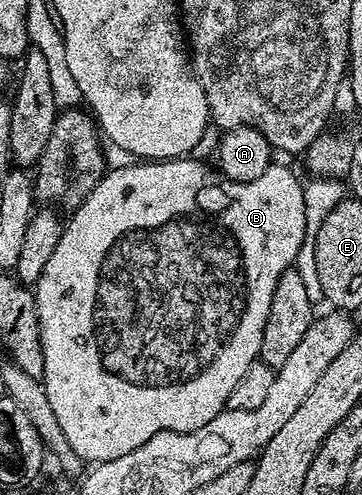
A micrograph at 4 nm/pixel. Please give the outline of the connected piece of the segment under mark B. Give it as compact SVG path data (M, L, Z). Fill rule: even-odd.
M175 158L175 159L172 159L172 160L160 160L160 161L157 161L157 162L130 162L130 163L134 163L134 164L130 164L130 165L128 165L128 166L127 166L127 168L114 168L114 167L111 167L111 168L110 168L110 169L109 169L109 171L107 171L107 172L106 172L106 173L105 173L105 175L103 175L103 177L102 177L102 181L101 181L101 182L99 182L99 183L98 183L98 184L97 184L97 186L96 186L96 187L95 187L95 188L94 188L94 189L93 189L93 190L92 190L92 194L88 194L88 198L87 198L87 199L86 199L86 200L85 200L85 202L84 202L84 203L82 203L82 205L81 205L81 206L80 206L80 207L78 207L78 208L76 208L76 209L73 209L73 212L72 212L72 215L71 215L71 216L74 216L74 217L72 217L72 218L71 218L71 220L69 220L69 219L67 219L67 220L66 220L66 221L65 221L65 224L64 224L64 227L63 227L63 230L62 230L62 237L61 237L61 238L60 238L60 242L56 242L56 250L52 250L52 258L48 258L48 266L44 266L44 274L40 274L40 278L39 278L39 279L38 279L38 282L37 282L37 284L35 284L35 285L33 285L33 288L32 288L32 291L33 291L33 294L34 294L34 301L35 301L35 302L36 302L36 314L37 314L37 315L38 315L38 325L39 325L39 326L40 326L40 346L41 346L41 347L42 347L42 349L43 349L43 350L44 350L44 374L43 374L43 375L42 375L42 379L41 379L41 381L42 381L42 385L44 385L44 386L45 386L45 387L46 387L46 393L47 393L47 394L48 394L48 402L52 402L52 411L54 411L54 412L55 412L55 413L56 413L56 419L57 419L57 420L59 420L59 422L60 422L60 430L64 430L64 435L65 435L65 436L66 436L66 437L68 437L68 442L72 442L72 450L76 450L76 454L77 454L77 455L78 455L78 456L80 456L80 457L82 457L82 459L83 459L83 461L86 461L86 462L101 462L101 461L104 461L104 460L111 460L111 459L112 459L112 458L120 458L120 454L128 454L128 453L129 453L129 452L131 452L131 451L132 451L132 450L136 450L136 449L137 449L137 448L139 448L139 447L140 447L140 446L144 446L144 445L145 445L145 444L146 444L146 443L147 443L147 442L149 442L149 441L150 441L150 439L152 439L152 437L154 437L154 436L155 436L155 435L156 435L156 434L160 434L160 433L161 433L161 432L191 432L191 431L192 431L192 430L196 430L196 429L197 429L197 428L199 428L199 427L200 427L200 426L204 426L204 425L205 425L205 424L207 424L207 423L208 423L208 422L212 422L212 418L216 418L216 414L220 414L220 413L221 413L221 412L222 412L222 410L223 410L223 408L225 408L225 407L226 407L226 399L227 399L227 398L228 398L228 394L232 394L232 390L236 390L236 382L240 382L240 378L244 378L244 374L245 374L245 373L246 373L246 371L247 371L247 370L248 370L248 366L252 366L252 365L253 365L253 364L255 364L255 363L256 363L256 361L257 361L257 360L258 360L258 351L259 351L259 350L260 350L260 338L264 338L264 322L268 322L268 306L272 306L272 290L276 290L276 282L280 282L280 274L284 274L284 270L288 270L288 269L289 269L289 268L290 268L290 267L292 267L292 265L293 265L293 264L294 264L294 263L295 263L295 261L297 261L297 259L298 259L298 251L299 251L299 250L301 250L301 248L302 248L302 247L304 247L304 245L305 245L305 244L306 244L306 243L307 243L307 239L306 239L306 219L305 219L305 218L304 218L304 194L303 194L303 193L302 193L302 190L303 190L303 187L304 187L304 184L303 184L303 181L302 181L302 180L301 180L301 179L300 179L300 180L299 180L299 181L298 181L298 180L297 180L297 178L296 178L296 177L294 177L294 172L293 172L293 170L292 170L292 169L290 169L290 168L285 168L285 166L284 166L284 165L282 165L282 164L278 164L278 162L274 162L274 163L271 163L271 165L270 165L270 168L269 168L269 169L268 169L268 170L264 170L264 174L260 174L260 178L256 178L256 182L232 182L232 181L231 181L231 180L227 180L227 179L226 179L226 177L225 177L225 176L223 176L223 175L222 175L222 173L221 173L221 172L219 172L219 171L217 171L217 170L215 170L215 169L214 169L214 168L213 168L213 167L211 167L211 165L210 165L210 168L211 168L211 169L210 169L210 168L209 168L209 166L208 166L208 165L206 165L206 162L203 162L203 161L202 161L202 160L201 160L201 159L198 159L198 158Z

